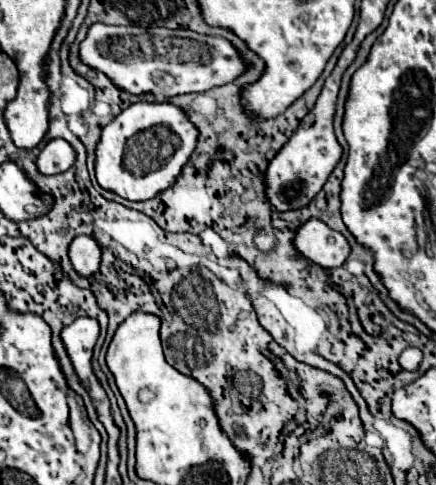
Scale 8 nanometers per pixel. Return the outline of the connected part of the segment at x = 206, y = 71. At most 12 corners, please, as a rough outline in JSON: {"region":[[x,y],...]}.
{"region":[[91,24],[81,64],[129,94],[235,80],[225,38]]}

